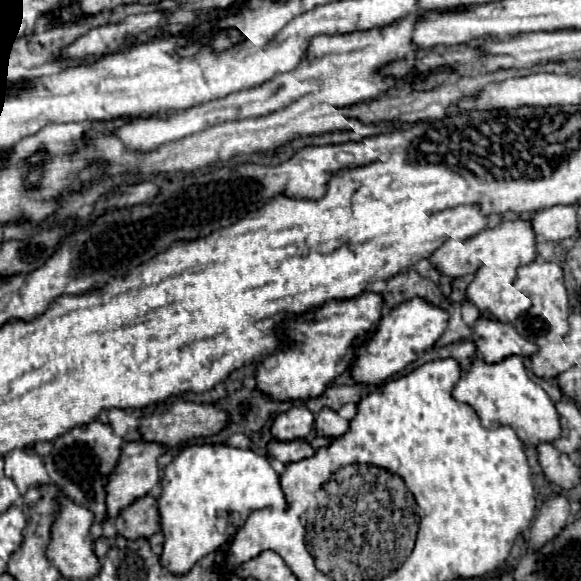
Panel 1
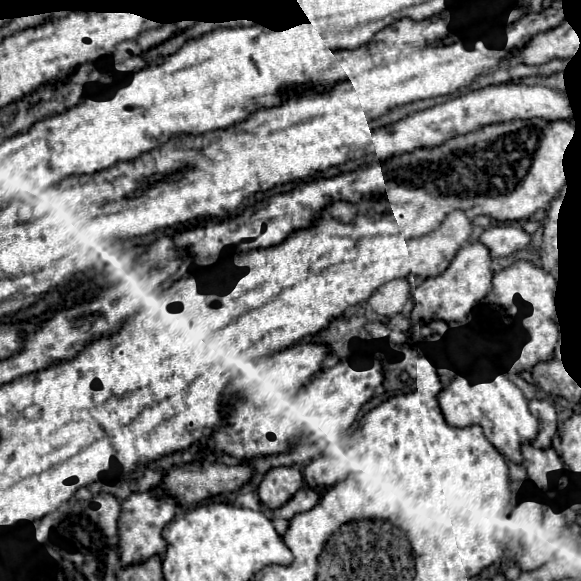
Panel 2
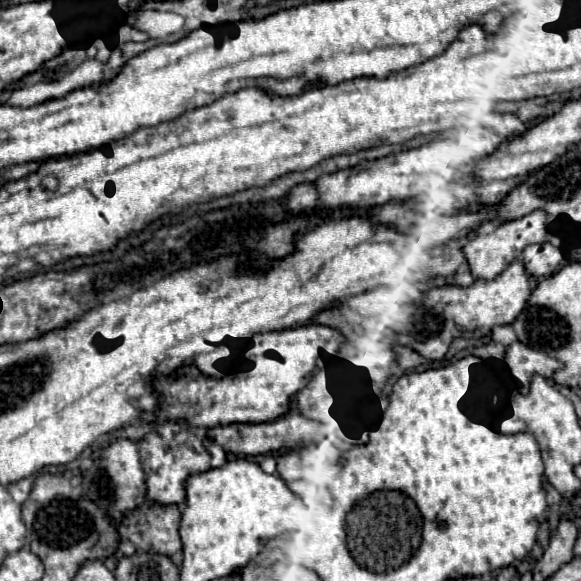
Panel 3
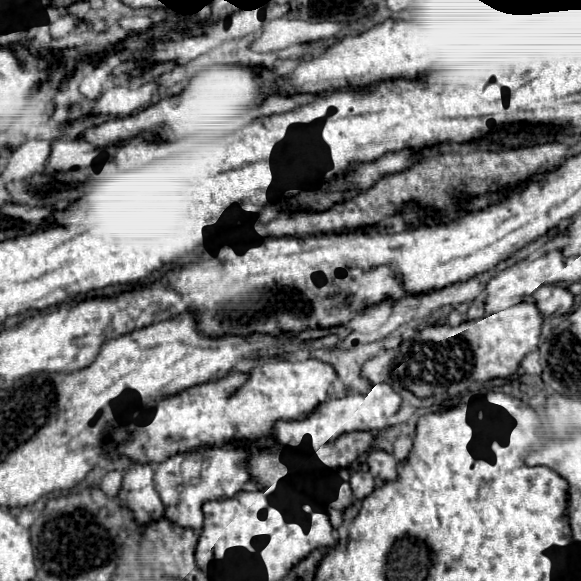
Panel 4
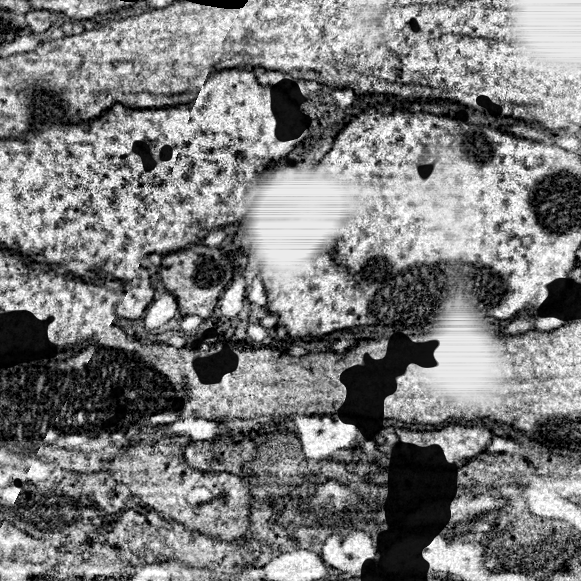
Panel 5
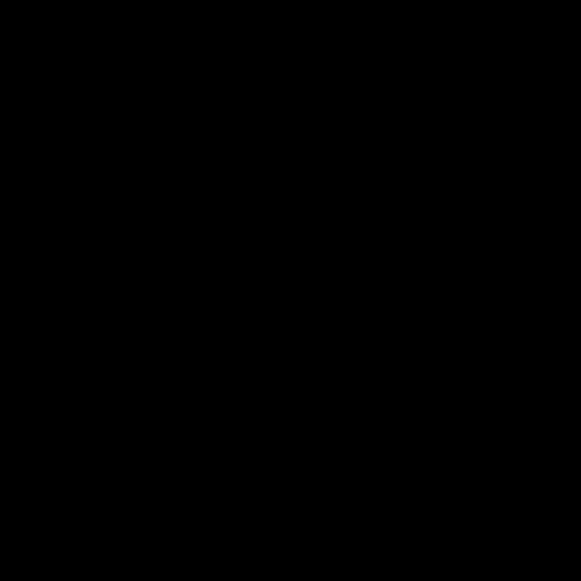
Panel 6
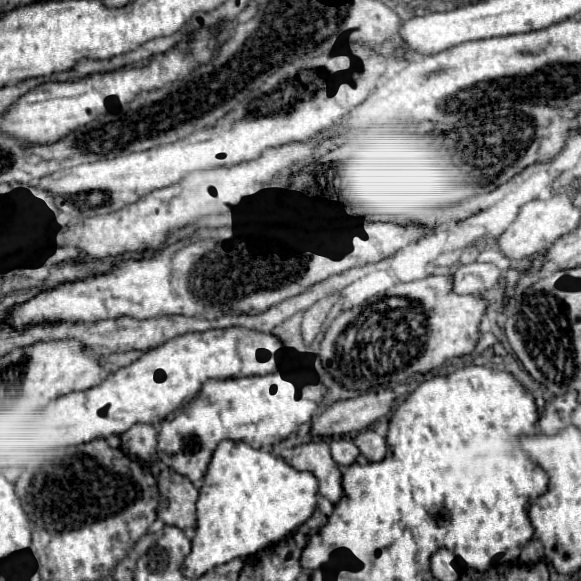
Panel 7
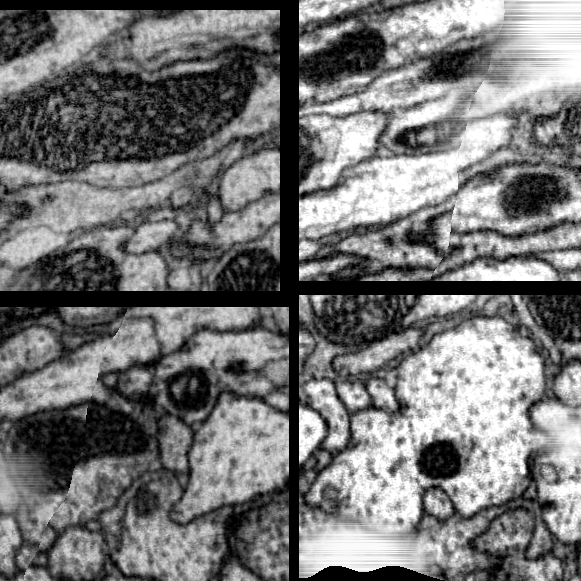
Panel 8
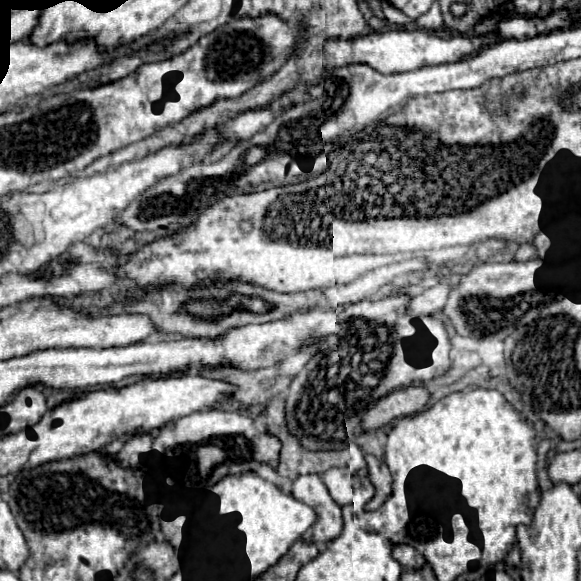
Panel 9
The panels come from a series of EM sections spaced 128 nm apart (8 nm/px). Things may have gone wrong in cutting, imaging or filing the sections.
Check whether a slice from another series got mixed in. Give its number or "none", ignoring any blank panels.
5

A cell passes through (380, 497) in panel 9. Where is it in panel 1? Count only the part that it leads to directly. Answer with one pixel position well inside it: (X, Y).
(328, 424)

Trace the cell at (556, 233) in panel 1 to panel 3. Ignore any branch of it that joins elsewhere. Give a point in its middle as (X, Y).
(541, 260)

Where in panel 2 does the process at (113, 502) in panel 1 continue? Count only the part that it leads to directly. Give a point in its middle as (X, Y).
(143, 518)

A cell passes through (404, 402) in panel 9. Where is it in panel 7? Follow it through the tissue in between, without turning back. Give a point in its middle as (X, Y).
(347, 417)

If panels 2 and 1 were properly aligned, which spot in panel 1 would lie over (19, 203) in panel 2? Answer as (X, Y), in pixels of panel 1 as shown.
(56, 126)

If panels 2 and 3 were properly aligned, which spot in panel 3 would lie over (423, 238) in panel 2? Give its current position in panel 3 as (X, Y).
(480, 242)

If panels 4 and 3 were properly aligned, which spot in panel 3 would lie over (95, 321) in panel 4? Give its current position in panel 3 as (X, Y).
(81, 291)

